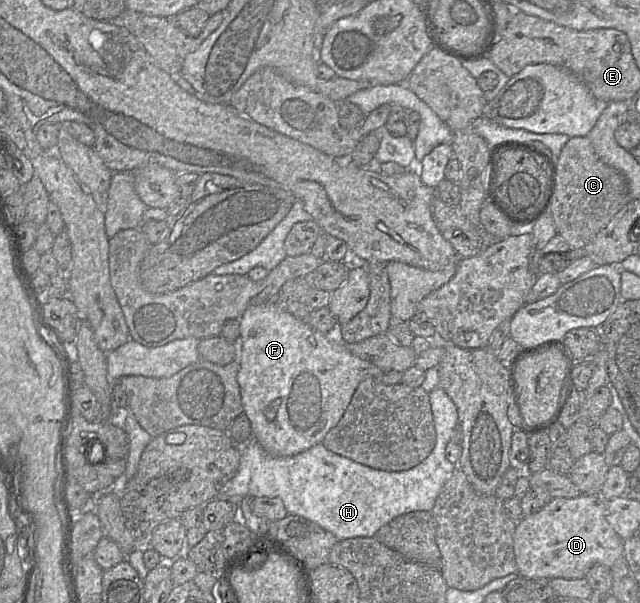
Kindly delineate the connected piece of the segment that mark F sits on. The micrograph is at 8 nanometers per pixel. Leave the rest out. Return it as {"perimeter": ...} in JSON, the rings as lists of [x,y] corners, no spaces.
{"perimeter":[[[275,303],[248,307],[240,318],[240,370],[237,380],[244,413],[254,432],[254,439],[269,454],[279,457],[297,455],[321,444],[326,434],[343,417],[351,398],[364,379],[380,378],[383,370],[353,355],[337,336],[326,335],[295,318]]]}

